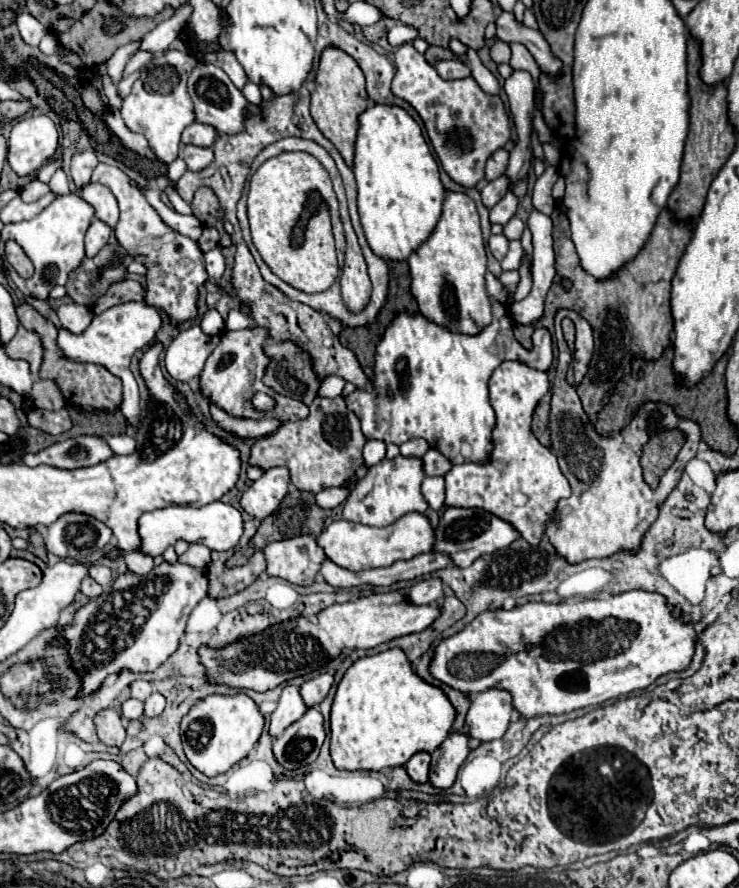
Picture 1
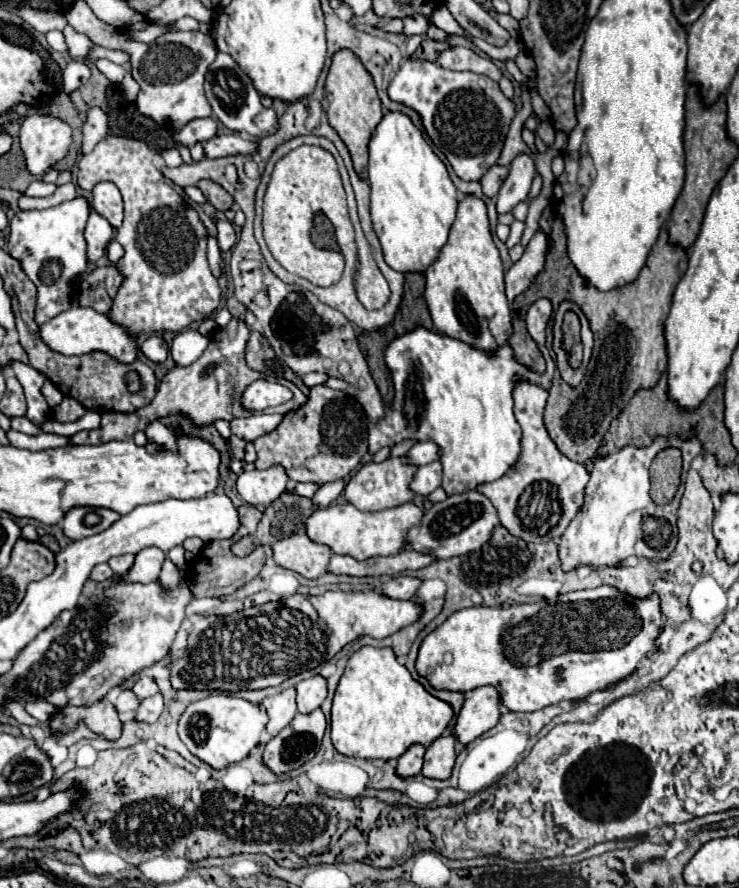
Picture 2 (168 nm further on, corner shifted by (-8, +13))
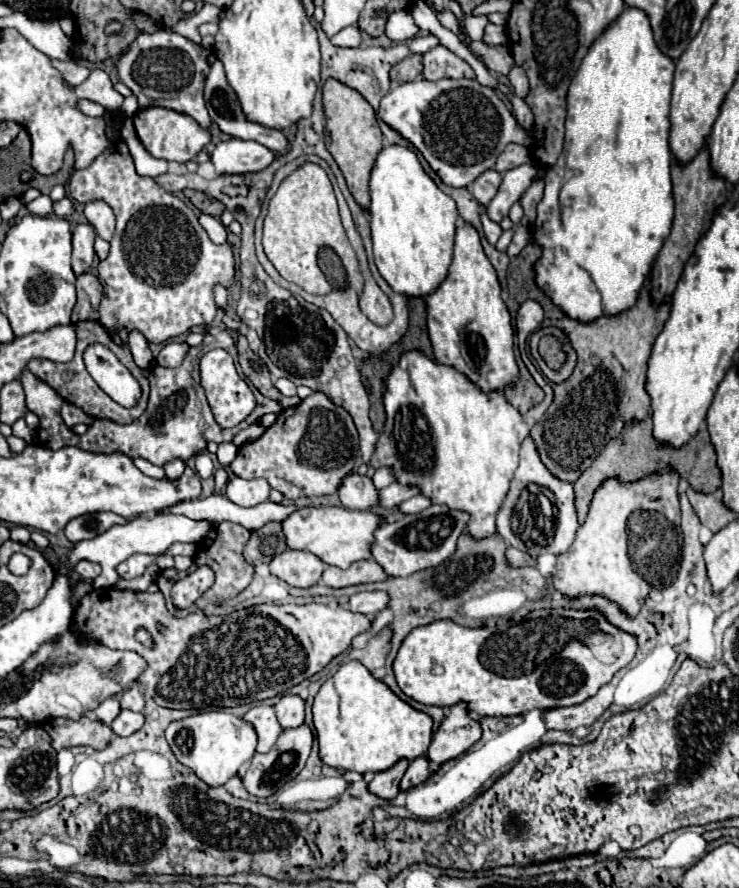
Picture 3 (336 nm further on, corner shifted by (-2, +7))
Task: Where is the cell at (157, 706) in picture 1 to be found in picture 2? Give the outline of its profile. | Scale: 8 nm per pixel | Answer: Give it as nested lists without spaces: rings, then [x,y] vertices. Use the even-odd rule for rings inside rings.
[[[160,694],[150,696],[150,698],[144,698],[144,700],[140,702],[138,710],[136,710],[134,720],[138,720],[138,722],[148,722],[148,724],[150,724],[150,722],[156,722],[158,716],[160,716],[160,712],[162,712],[162,708],[164,708],[164,704],[162,704],[162,696],[160,696]]]

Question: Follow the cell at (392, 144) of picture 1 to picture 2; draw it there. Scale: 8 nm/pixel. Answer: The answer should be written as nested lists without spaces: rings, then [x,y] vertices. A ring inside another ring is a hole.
[[[390,112],[382,118],[370,140],[368,172],[372,190],[370,212],[386,264],[402,274],[426,272],[438,260],[456,218],[458,190],[446,166],[408,116]]]

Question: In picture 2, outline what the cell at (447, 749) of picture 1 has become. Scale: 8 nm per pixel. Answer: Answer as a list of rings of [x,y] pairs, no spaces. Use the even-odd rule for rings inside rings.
[[[452,734],[440,736],[434,740],[424,754],[424,766],[422,766],[422,776],[426,778],[436,778],[436,780],[446,780],[452,774],[452,766],[456,762],[456,738]]]

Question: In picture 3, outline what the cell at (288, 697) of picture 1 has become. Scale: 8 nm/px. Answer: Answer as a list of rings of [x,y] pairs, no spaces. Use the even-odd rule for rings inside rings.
[[[260,704],[260,706],[254,706],[252,710],[248,710],[242,718],[246,722],[254,724],[254,728],[256,728],[256,734],[258,734],[256,752],[268,752],[282,732],[282,726],[274,714],[274,708],[268,704]]]

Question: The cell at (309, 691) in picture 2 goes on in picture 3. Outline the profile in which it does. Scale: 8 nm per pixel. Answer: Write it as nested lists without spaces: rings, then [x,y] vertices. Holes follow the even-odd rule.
[[[284,694],[274,708],[282,728],[298,728],[304,722],[306,700],[302,700],[298,694]]]

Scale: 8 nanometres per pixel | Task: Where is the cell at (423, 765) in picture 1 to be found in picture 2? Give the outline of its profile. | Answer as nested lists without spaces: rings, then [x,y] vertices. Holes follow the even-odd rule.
[[[412,744],[396,762],[396,774],[400,778],[410,778],[410,776],[416,776],[422,768],[422,762],[424,762],[424,752],[426,748],[420,746],[420,744]]]

